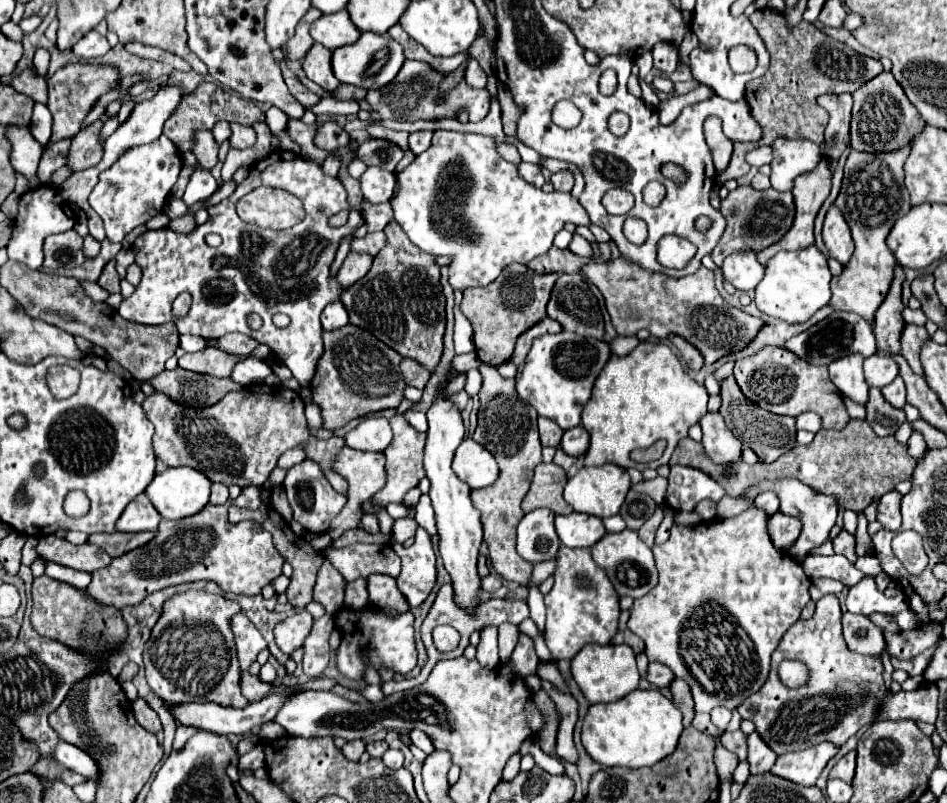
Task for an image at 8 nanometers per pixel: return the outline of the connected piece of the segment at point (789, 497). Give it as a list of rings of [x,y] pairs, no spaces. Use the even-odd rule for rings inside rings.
[[[784,478],[784,480],[778,480],[778,482],[768,482],[766,480],[766,482],[750,488],[744,498],[746,500],[754,500],[754,496],[758,496],[764,490],[774,490],[780,496],[780,508],[782,508],[782,512],[788,514],[788,516],[794,516],[794,518],[798,518],[802,522],[802,534],[798,536],[798,540],[794,542],[794,546],[788,550],[788,554],[796,562],[802,562],[812,548],[824,544],[830,538],[830,530],[836,524],[836,514],[838,514],[838,504],[836,504],[834,496],[826,496],[826,494],[820,494],[820,492],[816,494],[810,486],[806,486],[806,484],[798,482],[798,480],[792,480],[792,478]]]

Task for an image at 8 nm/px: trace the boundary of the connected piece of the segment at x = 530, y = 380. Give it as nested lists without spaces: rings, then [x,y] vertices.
[[[566,330],[544,334],[534,340],[534,346],[526,356],[520,378],[516,378],[516,392],[522,400],[530,402],[540,416],[554,420],[562,430],[574,428],[580,424],[580,414],[584,404],[590,400],[592,384],[610,354],[610,346],[604,340],[584,338]]]

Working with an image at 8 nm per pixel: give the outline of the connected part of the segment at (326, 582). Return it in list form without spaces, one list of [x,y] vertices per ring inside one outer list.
[[[326,558],[318,572],[318,580],[314,586],[314,600],[320,602],[326,608],[326,614],[330,616],[344,606],[344,584],[342,582],[344,578],[338,574],[338,570],[334,570],[334,566]]]

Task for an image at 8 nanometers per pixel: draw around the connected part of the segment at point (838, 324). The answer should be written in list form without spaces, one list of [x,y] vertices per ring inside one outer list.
[[[832,312],[822,322],[814,324],[812,328],[804,330],[802,334],[790,338],[784,344],[784,348],[798,354],[804,360],[808,360],[814,366],[828,366],[830,362],[834,362],[846,354],[852,354],[852,352],[858,352],[862,356],[876,354],[876,340],[874,340],[870,322],[866,322],[862,316],[852,314],[852,312]]]

